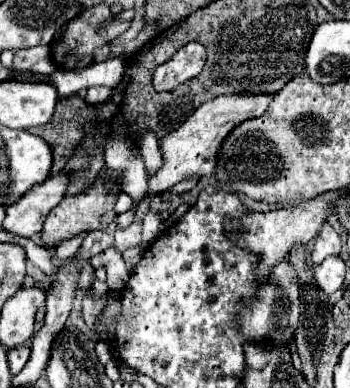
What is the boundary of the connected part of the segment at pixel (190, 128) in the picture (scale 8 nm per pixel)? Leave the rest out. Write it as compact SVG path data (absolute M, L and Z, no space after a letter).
M219 95L203 103L179 129L167 135L167 139L159 141L165 163L159 169L159 173L149 179L149 195L157 191L167 191L191 175L199 175L199 177L213 175L219 149L227 139L227 135L243 121L261 117L267 111L271 99L273 95Z

